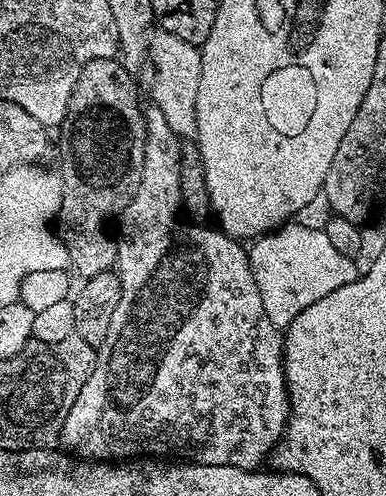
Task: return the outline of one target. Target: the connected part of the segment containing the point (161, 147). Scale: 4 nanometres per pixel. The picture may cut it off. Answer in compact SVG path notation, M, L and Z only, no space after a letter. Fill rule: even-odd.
M154 107L148 108L145 113L145 120L147 122L147 134L145 135L145 163L141 167L141 183L137 187L133 199L123 208L122 214L117 221L117 226L119 225L119 233L117 229L117 272L123 294L117 303L117 307L113 311L113 319L109 319L109 327L107 328L107 332L103 334L103 340L98 342L97 356L93 371L89 375L85 387L81 387L81 395L77 395L73 407L69 407L69 415L63 424L61 445L68 454L85 461L123 463L128 459L174 459L176 462L190 463L192 465L236 465L239 469L250 469L255 471L262 466L259 464L265 461L268 454L284 440L287 432L287 419L291 416L291 400L287 397L287 375L283 368L284 334L276 329L273 323L269 323L269 315L265 315L265 303L261 303L261 291L257 291L257 283L253 279L251 259L248 250L246 248L242 249L242 247L239 246L242 244L240 244L236 238L228 237L226 233L220 231L218 228L212 227L212 229L202 229L202 227L199 226L202 224L199 223L191 223L195 225L186 225L186 223L179 218L179 213L181 214L181 210L183 209L183 192L181 191L181 179L179 178L179 164L183 157L181 139L177 135L173 135L173 130L169 128L169 123L165 123L165 115L161 115L159 109Z

